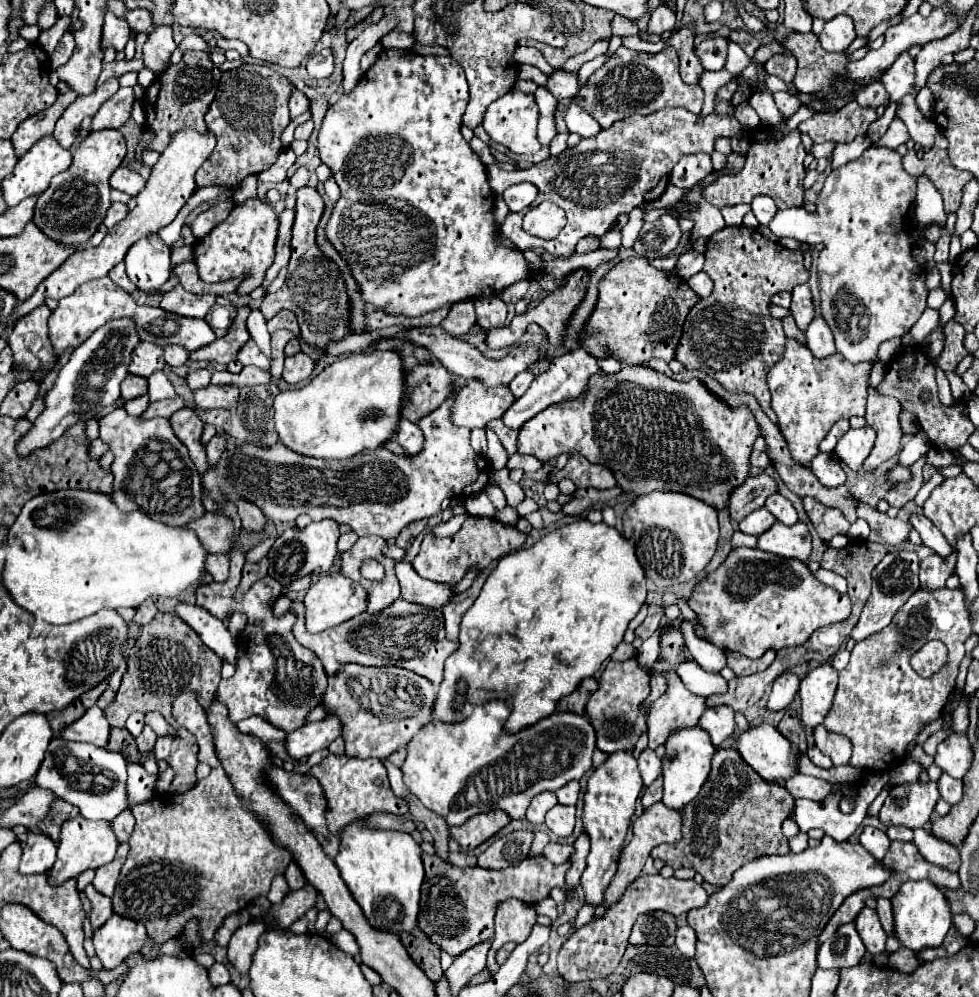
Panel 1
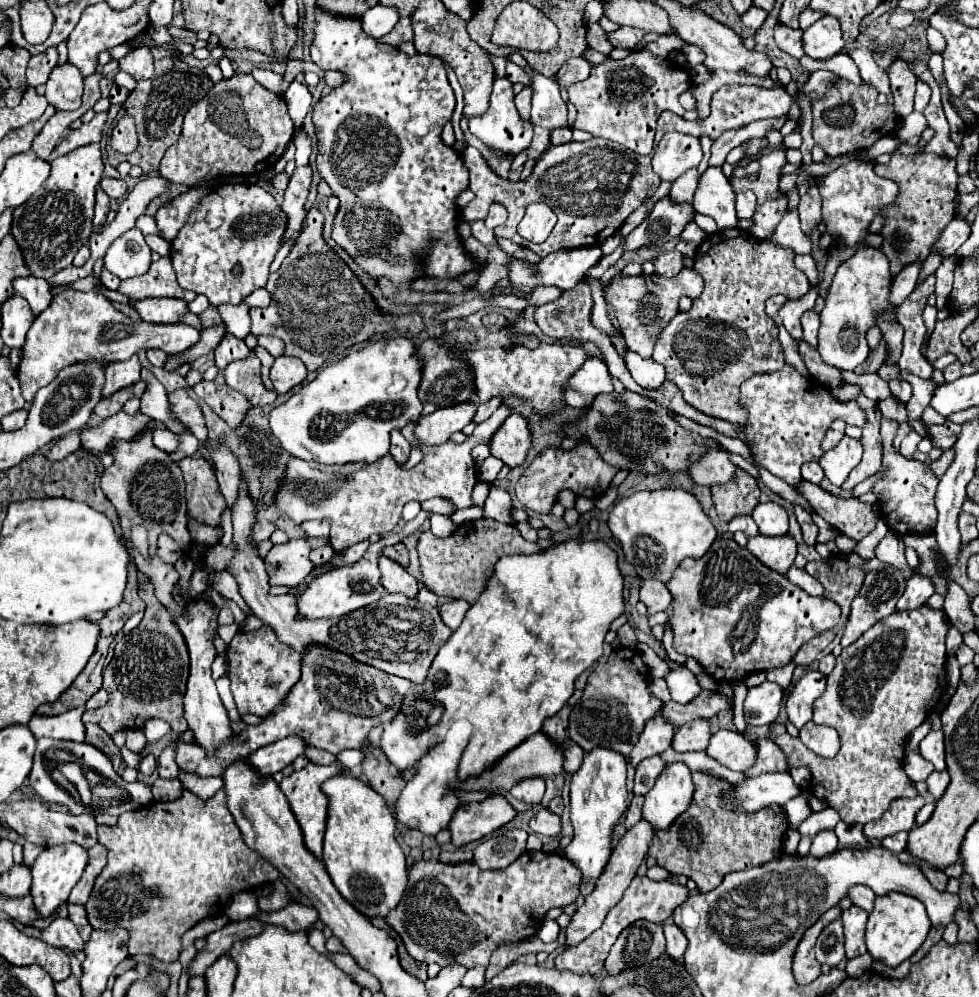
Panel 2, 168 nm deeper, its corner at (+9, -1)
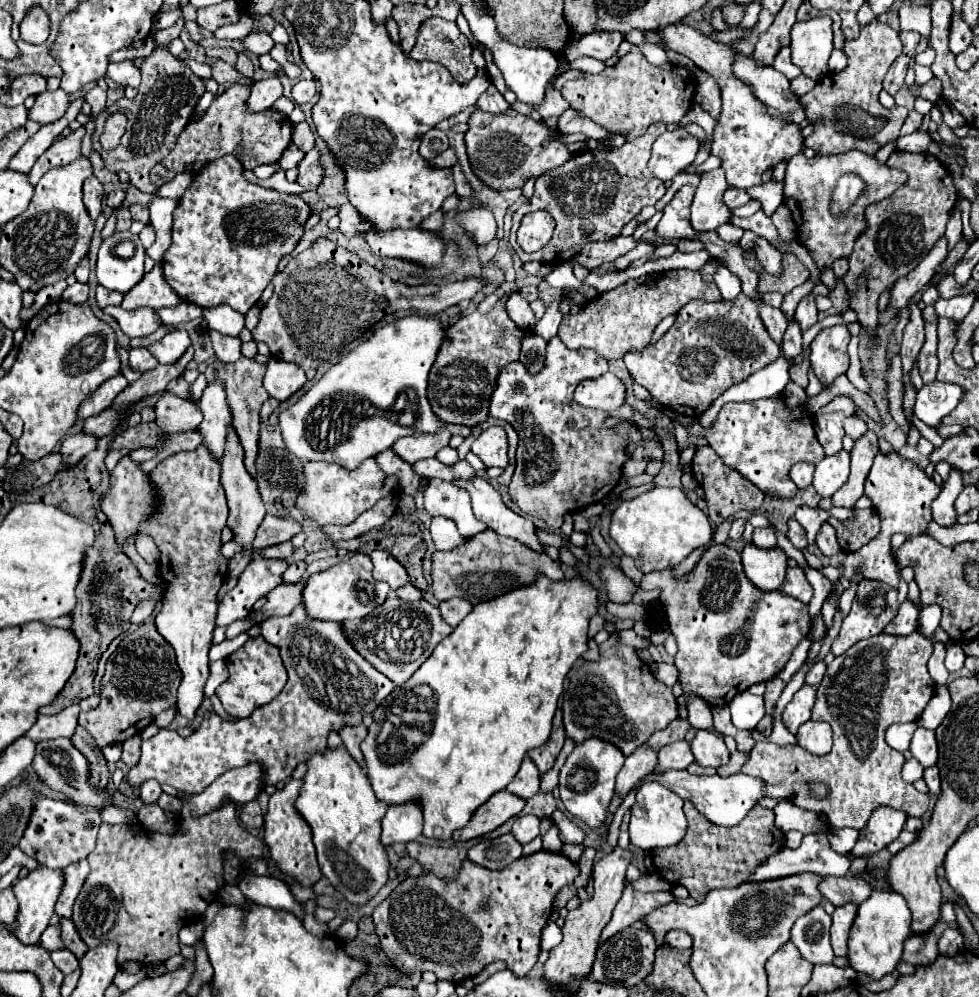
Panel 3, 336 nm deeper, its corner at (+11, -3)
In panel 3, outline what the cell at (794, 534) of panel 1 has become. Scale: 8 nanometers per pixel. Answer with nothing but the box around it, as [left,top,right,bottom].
[742,543,786,591]

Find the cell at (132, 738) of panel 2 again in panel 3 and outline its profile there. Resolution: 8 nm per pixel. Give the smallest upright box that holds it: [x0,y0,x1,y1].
[122,735,140,767]

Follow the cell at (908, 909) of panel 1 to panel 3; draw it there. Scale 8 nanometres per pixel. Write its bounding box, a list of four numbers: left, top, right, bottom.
[848,891,910,979]

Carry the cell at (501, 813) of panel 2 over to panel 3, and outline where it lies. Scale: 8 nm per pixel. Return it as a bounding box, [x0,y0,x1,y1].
[452,789,526,843]

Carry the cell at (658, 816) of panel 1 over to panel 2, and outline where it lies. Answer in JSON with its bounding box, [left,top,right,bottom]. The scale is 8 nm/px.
[566,821,654,945]

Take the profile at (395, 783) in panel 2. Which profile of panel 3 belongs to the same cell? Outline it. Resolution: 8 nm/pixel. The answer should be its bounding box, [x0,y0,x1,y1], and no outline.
[338,723,368,767]

